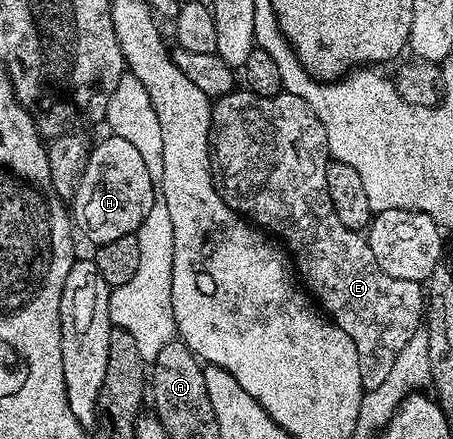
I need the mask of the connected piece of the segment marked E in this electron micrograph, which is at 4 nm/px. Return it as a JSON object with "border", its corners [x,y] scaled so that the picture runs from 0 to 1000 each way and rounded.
{"border":[[[519,203],[506,216],[490,216],[483,226],[470,228],[468,276],[464,278],[464,333],[468,337],[464,346],[464,380],[472,387],[472,415],[481,421],[481,437],[490,442],[490,456],[506,472],[514,472],[528,490],[550,501],[550,506],[585,522],[598,538],[620,547],[629,569],[645,583],[647,606],[653,610],[664,642],[680,656],[682,670],[698,683],[704,702],[726,718],[742,740],[751,740],[751,749],[759,749],[759,759],[768,759],[768,768],[777,768],[777,777],[786,786],[786,804],[795,804],[795,859],[799,861],[801,893],[830,886],[834,877],[845,875],[857,850],[863,847],[865,831],[872,829],[874,809],[883,804],[883,795],[934,743],[936,654],[932,645],[921,645],[918,640],[883,640],[881,636],[857,631],[848,622],[848,613],[839,613],[839,604],[830,604],[830,585],[821,585],[821,567],[817,556],[808,551],[806,533],[770,526],[766,517],[751,513],[751,494],[742,494],[737,469],[733,467],[733,449],[724,440],[720,374],[728,362],[728,342],[724,339],[724,312],[715,303],[711,262],[700,253],[691,253],[675,237],[673,226],[651,216],[616,212],[600,221],[574,221],[565,210],[550,203]]]}

